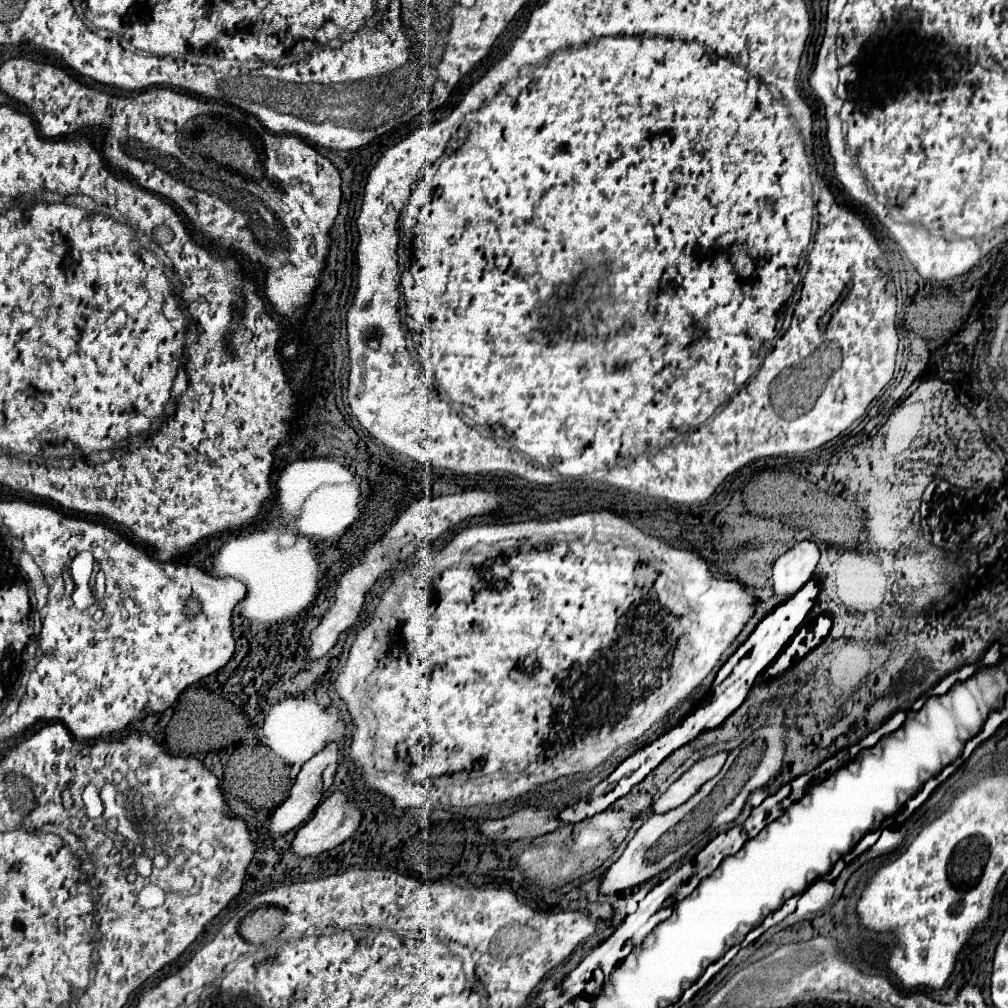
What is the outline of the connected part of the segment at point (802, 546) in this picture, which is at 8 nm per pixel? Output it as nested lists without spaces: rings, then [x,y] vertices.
[[[814,539],[798,541],[792,549],[780,555],[774,563],[774,591],[776,595],[790,597],[814,573],[820,559],[820,549]]]

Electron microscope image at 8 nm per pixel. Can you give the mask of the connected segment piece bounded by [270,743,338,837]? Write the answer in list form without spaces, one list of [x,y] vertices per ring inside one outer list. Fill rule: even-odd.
[[[328,743],[328,745],[326,745],[320,753],[316,753],[316,755],[302,767],[302,771],[298,773],[298,779],[296,779],[296,783],[292,785],[288,799],[286,799],[286,801],[274,811],[274,815],[272,815],[270,833],[272,833],[274,837],[280,837],[280,835],[288,833],[290,829],[302,825],[302,823],[312,815],[312,811],[318,807],[318,803],[322,801],[322,795],[324,795],[324,791],[328,791],[328,787],[332,785],[336,771],[338,771],[338,745],[336,745],[336,743]]]

